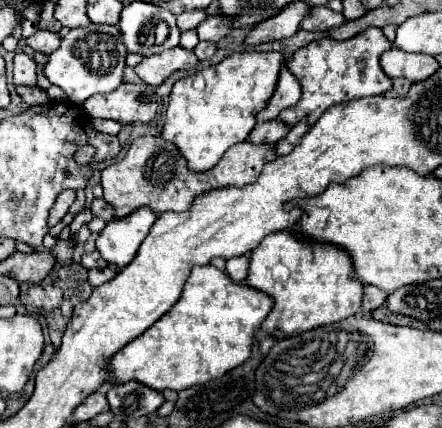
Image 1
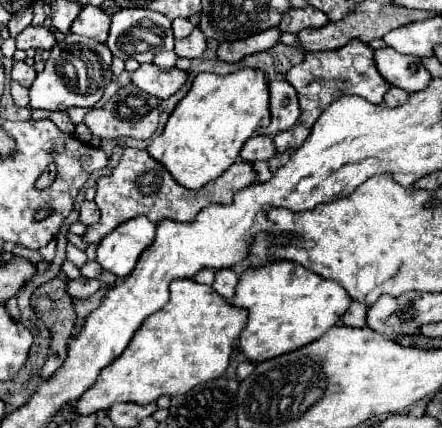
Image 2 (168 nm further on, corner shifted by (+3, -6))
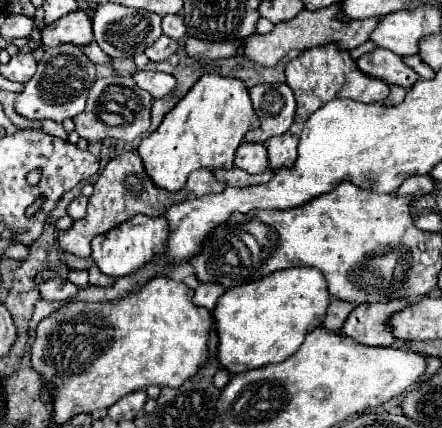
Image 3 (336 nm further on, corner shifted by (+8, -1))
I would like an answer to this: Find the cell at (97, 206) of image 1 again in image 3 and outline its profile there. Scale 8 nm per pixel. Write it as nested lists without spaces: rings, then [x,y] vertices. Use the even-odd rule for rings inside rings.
[[[84,195],[76,197],[76,199],[70,203],[70,207],[68,207],[68,215],[70,215],[72,219],[84,217],[84,215],[86,215],[86,203],[88,203],[88,199],[86,199]]]

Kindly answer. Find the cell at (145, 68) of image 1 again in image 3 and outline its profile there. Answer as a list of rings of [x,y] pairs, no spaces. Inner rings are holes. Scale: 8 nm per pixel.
[[[136,71],[134,81],[140,89],[148,91],[154,99],[160,99],[164,95],[168,95],[174,85],[176,85],[176,77],[170,73],[160,73],[160,71]]]

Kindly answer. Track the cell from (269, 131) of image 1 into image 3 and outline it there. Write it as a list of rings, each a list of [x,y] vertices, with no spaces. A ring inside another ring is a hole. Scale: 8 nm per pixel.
[[[244,141],[240,145],[240,149],[236,151],[236,159],[234,165],[248,171],[248,173],[262,173],[266,171],[268,165],[268,151],[266,145],[256,145],[256,143],[248,143]]]

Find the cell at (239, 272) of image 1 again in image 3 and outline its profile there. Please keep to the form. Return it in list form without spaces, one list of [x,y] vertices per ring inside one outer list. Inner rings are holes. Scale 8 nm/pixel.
[[[200,283],[196,287],[196,293],[194,293],[194,303],[200,305],[200,307],[206,307],[206,309],[214,309],[218,297],[224,291],[226,289],[220,289],[220,285],[204,285],[204,283]]]

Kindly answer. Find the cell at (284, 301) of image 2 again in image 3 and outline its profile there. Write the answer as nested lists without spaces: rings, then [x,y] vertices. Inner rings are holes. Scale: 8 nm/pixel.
[[[312,267],[280,269],[276,273],[270,273],[268,277],[250,281],[248,285],[238,285],[236,289],[228,289],[214,307],[214,319],[220,337],[220,347],[218,347],[220,365],[230,373],[242,373],[248,369],[256,369],[268,363],[280,363],[288,359],[290,353],[296,353],[296,349],[304,343],[304,337],[322,323],[330,301],[332,297],[328,293],[324,275]]]

